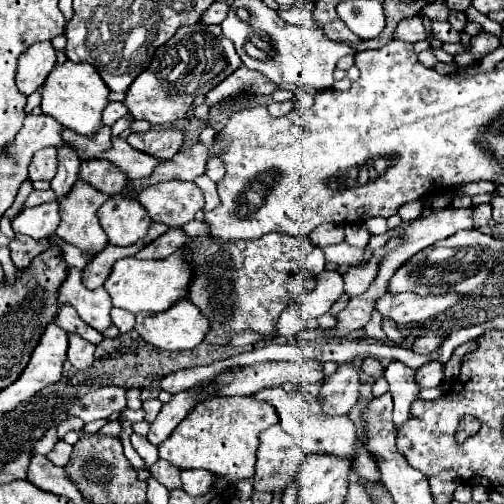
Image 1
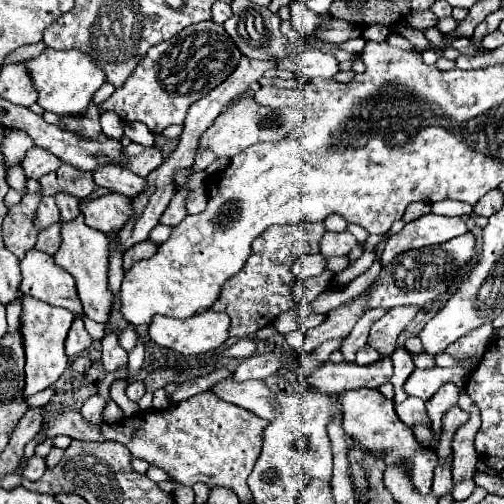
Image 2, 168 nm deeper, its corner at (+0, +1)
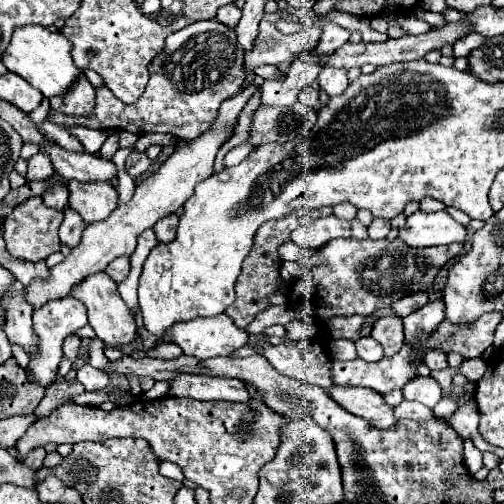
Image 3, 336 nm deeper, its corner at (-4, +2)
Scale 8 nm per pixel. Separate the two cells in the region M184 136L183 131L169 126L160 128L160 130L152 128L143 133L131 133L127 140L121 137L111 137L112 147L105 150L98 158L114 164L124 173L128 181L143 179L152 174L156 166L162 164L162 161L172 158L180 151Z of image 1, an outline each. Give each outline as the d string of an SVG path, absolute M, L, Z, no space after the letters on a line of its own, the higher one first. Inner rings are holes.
M169 126L160 130L152 128L143 133L131 133L127 142L135 150L166 161L180 151L184 136L183 131Z
M111 137L111 142L112 147L98 158L114 164L124 173L128 181L146 178L152 174L156 166L162 164L161 159L132 148L126 139Z

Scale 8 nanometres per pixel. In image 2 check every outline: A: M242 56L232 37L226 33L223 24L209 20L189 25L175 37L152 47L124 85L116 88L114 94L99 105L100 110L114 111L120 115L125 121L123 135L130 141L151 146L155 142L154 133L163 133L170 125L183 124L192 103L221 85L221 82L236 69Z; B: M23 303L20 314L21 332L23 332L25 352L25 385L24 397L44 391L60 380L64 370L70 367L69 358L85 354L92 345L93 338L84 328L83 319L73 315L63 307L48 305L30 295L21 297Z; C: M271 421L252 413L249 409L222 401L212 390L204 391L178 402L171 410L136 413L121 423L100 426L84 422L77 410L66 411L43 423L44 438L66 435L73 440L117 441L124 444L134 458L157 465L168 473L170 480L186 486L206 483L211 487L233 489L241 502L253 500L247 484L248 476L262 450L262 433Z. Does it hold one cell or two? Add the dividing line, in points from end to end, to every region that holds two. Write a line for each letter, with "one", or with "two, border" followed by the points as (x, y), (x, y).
A: two, border (125, 122), (127, 120), (140, 120), (153, 133)
B: two, border (77, 316), (69, 326), (64, 341), (64, 349), (69, 357)
C: one

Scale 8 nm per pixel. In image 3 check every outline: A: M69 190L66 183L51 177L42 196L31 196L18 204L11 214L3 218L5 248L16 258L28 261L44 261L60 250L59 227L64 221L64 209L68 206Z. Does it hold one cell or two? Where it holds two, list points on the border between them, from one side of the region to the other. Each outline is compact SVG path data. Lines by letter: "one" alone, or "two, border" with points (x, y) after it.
A: two, border (42, 196), (42, 200), (48, 206), (56, 207), (63, 211)

